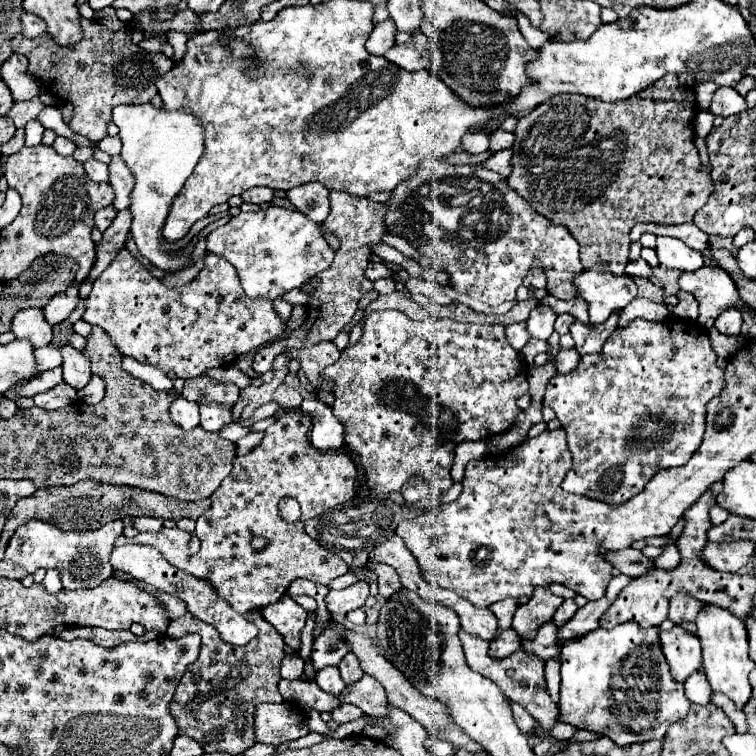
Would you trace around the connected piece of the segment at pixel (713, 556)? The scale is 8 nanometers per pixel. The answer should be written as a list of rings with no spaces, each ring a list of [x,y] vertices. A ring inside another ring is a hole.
[[[735,540],[735,542],[707,542],[703,550],[703,560],[723,572],[737,572],[743,568],[755,554],[755,542]]]

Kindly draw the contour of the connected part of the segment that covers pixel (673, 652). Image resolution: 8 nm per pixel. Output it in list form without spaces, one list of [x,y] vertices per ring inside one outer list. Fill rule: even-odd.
[[[675,626],[667,632],[661,632],[661,646],[675,680],[687,680],[701,666],[703,652],[697,634]]]

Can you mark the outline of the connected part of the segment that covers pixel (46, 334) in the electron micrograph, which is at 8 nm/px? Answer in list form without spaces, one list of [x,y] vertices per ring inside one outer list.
[[[41,308],[19,310],[13,318],[11,332],[17,340],[29,340],[33,348],[43,348],[51,342],[51,326],[45,322]]]

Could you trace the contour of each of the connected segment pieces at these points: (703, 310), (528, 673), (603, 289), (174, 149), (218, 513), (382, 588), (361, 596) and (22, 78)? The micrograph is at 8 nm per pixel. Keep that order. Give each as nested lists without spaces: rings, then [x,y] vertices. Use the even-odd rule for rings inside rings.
[[[705,264],[703,268],[689,272],[679,270],[677,282],[681,290],[691,292],[699,300],[697,324],[701,328],[713,326],[713,320],[719,316],[719,308],[745,306],[731,276],[715,264]]]
[[[459,632],[459,638],[461,638],[461,644],[463,644],[463,650],[465,650],[465,656],[467,656],[467,664],[475,670],[475,672],[481,672],[485,678],[493,680],[495,684],[499,684],[501,692],[511,700],[511,702],[519,702],[537,722],[537,726],[541,726],[543,730],[551,730],[555,724],[559,724],[559,706],[551,700],[549,696],[549,688],[547,688],[547,682],[545,682],[545,662],[535,656],[533,652],[523,652],[523,650],[517,650],[513,652],[511,656],[499,660],[499,658],[491,658],[489,656],[489,642],[487,640],[481,640],[479,636],[471,636],[467,632]]]
[[[599,262],[595,268],[583,270],[573,280],[577,296],[589,302],[589,318],[593,324],[603,324],[611,312],[621,310],[637,296],[637,286],[631,276],[615,276],[609,264]]]
[[[149,102],[147,104],[139,104],[139,106],[117,106],[113,108],[113,124],[119,128],[119,138],[123,142],[123,150],[121,150],[121,158],[127,164],[127,168],[131,170],[133,178],[135,178],[135,186],[131,190],[129,196],[129,212],[133,216],[131,220],[131,236],[137,244],[137,250],[141,252],[141,256],[145,256],[149,262],[159,264],[161,270],[167,272],[175,272],[181,270],[191,254],[183,254],[183,256],[169,256],[167,252],[163,252],[159,248],[159,236],[161,236],[161,226],[169,214],[169,206],[171,200],[179,194],[181,186],[185,184],[185,180],[191,176],[195,164],[199,162],[201,154],[203,154],[203,130],[199,120],[195,120],[195,116],[189,116],[187,112],[163,112],[163,108],[153,108]]]
[[[301,410],[281,414],[275,424],[265,430],[257,448],[233,460],[231,474],[211,494],[213,504],[197,518],[195,532],[163,528],[157,534],[139,534],[135,538],[119,536],[115,544],[155,546],[169,564],[175,564],[175,568],[191,572],[193,576],[213,584],[217,594],[225,598],[237,614],[273,604],[287,592],[295,578],[327,584],[329,580],[345,574],[349,570],[347,564],[339,560],[339,556],[315,544],[315,540],[307,536],[303,522],[351,500],[355,496],[357,468],[341,450],[317,452],[309,442],[309,434],[311,418],[307,414]],[[285,496],[295,498],[301,504],[301,520],[285,522],[279,516],[277,502]],[[191,536],[201,540],[201,550],[195,556],[187,556]],[[255,536],[267,538],[269,544],[263,550],[253,550],[251,540]]]
[[[369,560],[369,568],[371,572],[377,574],[377,586],[379,586],[379,594],[383,598],[395,594],[399,588],[401,588],[401,582],[397,578],[397,572],[391,568],[391,566],[385,566],[385,564],[377,564],[373,560]]]
[[[359,580],[345,590],[329,590],[325,602],[331,614],[347,614],[349,610],[361,608],[367,596],[369,596],[369,582]]]
[[[11,54],[7,62],[1,66],[1,78],[9,86],[15,102],[31,100],[44,91],[41,81],[29,78],[25,74],[25,68],[27,68],[27,58],[23,54]]]

